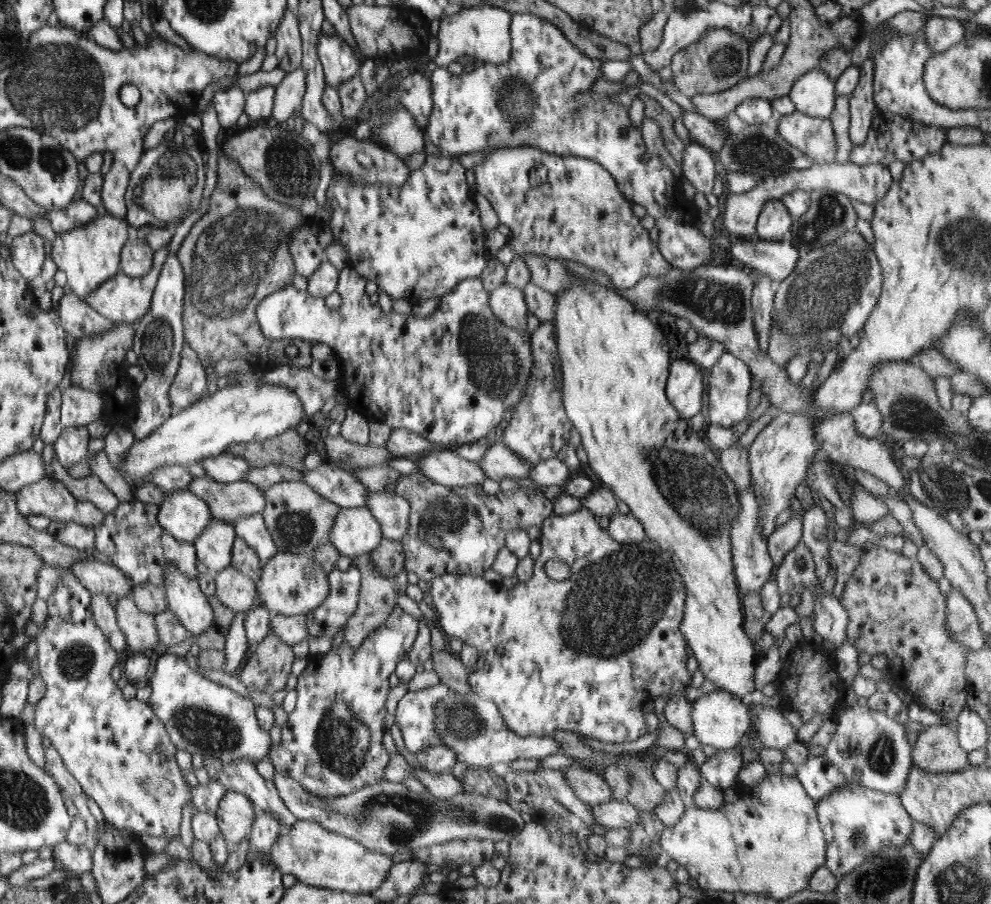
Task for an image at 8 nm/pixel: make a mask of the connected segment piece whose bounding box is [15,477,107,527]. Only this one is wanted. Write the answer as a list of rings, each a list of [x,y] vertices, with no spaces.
[[[52,477],[23,486],[15,496],[24,518],[44,515],[52,521],[77,522],[87,527],[98,526],[107,519],[94,503],[76,499],[61,481]]]

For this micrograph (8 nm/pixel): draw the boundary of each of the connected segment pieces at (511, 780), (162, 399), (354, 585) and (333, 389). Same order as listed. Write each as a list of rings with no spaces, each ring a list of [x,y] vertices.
[[[509,768],[503,780],[508,785],[509,806],[521,813],[528,813],[533,823],[538,823],[548,832],[571,833],[576,835],[578,842],[586,842],[593,833],[590,827],[594,826],[592,806],[580,802],[572,788],[568,788],[564,780],[564,770],[537,770],[515,771]]]
[[[170,252],[162,266],[151,309],[138,321],[140,324],[135,331],[133,351],[138,357],[137,366],[144,372],[144,381],[136,388],[140,402],[139,414],[127,428],[138,441],[150,436],[151,432],[160,428],[171,415],[175,414],[174,408],[170,405],[169,390],[179,369],[180,353],[185,342],[183,332],[185,284],[186,277],[181,262],[176,254]]]
[[[356,566],[347,570],[334,567],[329,572],[330,590],[326,600],[307,614],[309,639],[334,635],[342,630],[359,603],[361,578]]]
[[[282,365],[266,371],[258,381],[285,386],[291,390],[302,402],[302,409],[307,417],[320,412],[322,406],[326,404],[326,399],[333,398],[339,388],[337,381],[326,381],[315,376],[310,367],[290,365]]]

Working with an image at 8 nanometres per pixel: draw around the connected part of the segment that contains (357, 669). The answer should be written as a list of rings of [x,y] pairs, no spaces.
[[[397,604],[394,612],[363,642],[353,649],[346,641],[330,649],[318,666],[306,667],[297,676],[295,687],[296,706],[282,726],[282,741],[271,745],[268,759],[274,765],[275,772],[291,776],[304,792],[322,798],[338,798],[355,794],[359,789],[384,782],[384,770],[389,764],[389,754],[382,745],[384,716],[386,716],[386,697],[388,696],[388,678],[394,672],[404,654],[412,648],[419,633],[419,621],[406,613]]]

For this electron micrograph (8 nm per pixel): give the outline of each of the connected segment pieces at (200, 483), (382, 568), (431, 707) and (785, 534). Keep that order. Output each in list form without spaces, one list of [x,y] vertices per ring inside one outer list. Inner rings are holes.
[[[193,477],[186,490],[206,501],[214,519],[233,526],[239,518],[261,513],[265,507],[264,490],[246,480],[219,483],[212,479]]]
[[[383,538],[374,551],[370,553],[370,558],[374,565],[376,565],[374,574],[390,580],[396,578],[396,575],[405,566],[405,556],[402,549],[401,541]]]
[[[441,682],[425,689],[407,691],[404,697],[398,702],[395,722],[401,729],[404,746],[410,753],[418,753],[426,748],[439,744],[439,730],[438,739],[435,733],[437,732],[435,727],[435,708],[441,704],[441,700],[449,699],[451,695],[453,695],[452,690]]]
[[[794,500],[789,507],[794,510],[791,519],[767,536],[768,556],[772,558],[772,563],[775,566],[782,563],[784,556],[801,542],[803,531],[802,505],[798,500]]]

